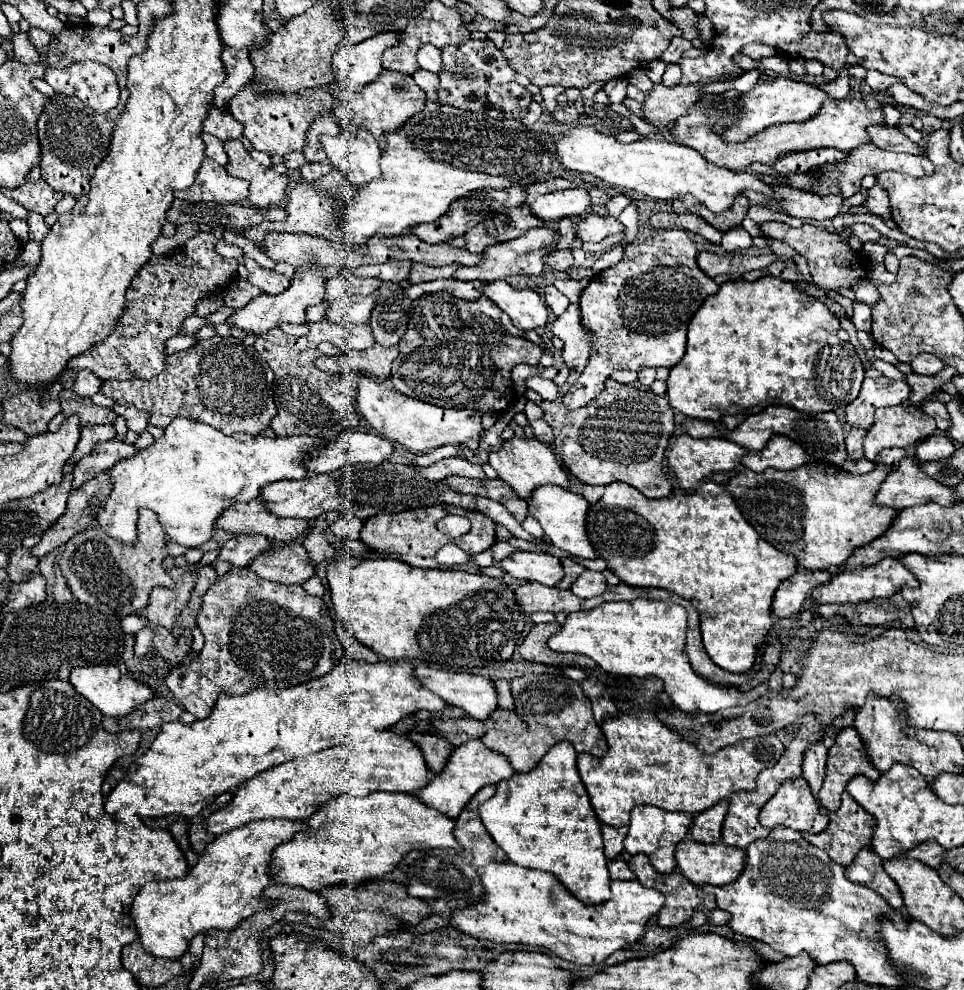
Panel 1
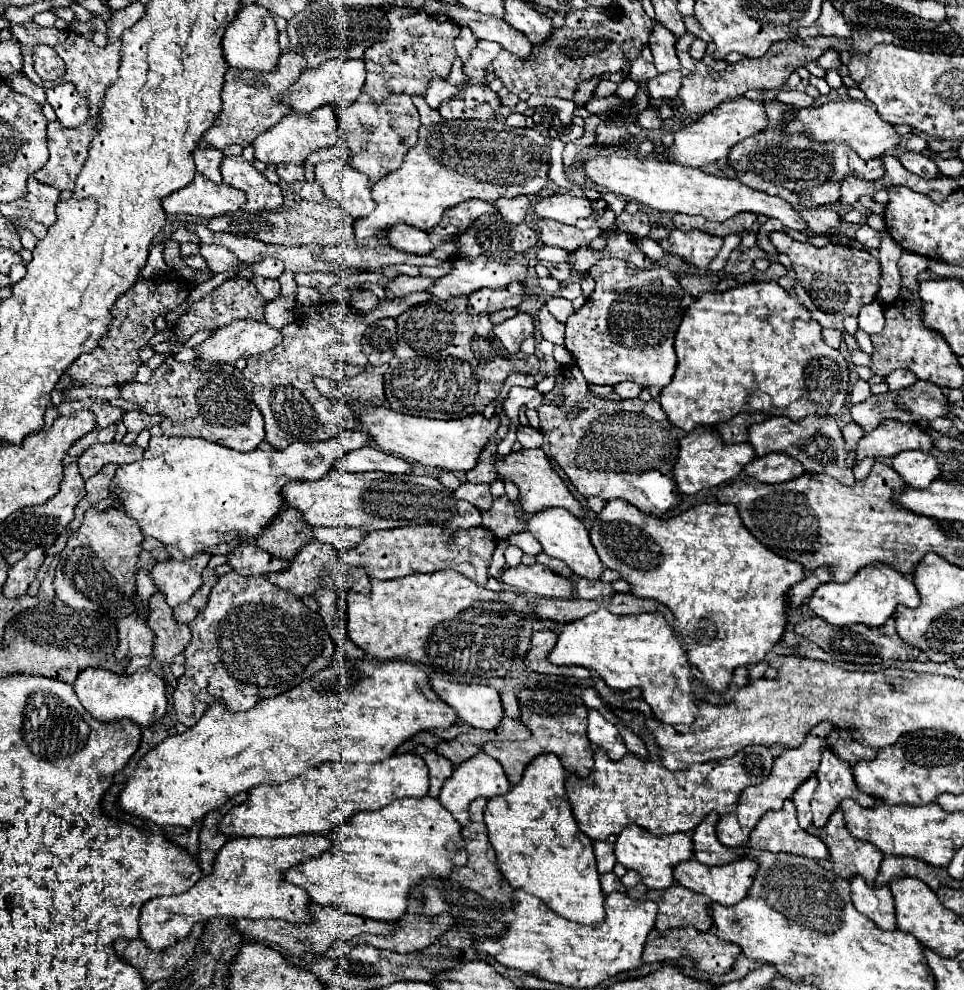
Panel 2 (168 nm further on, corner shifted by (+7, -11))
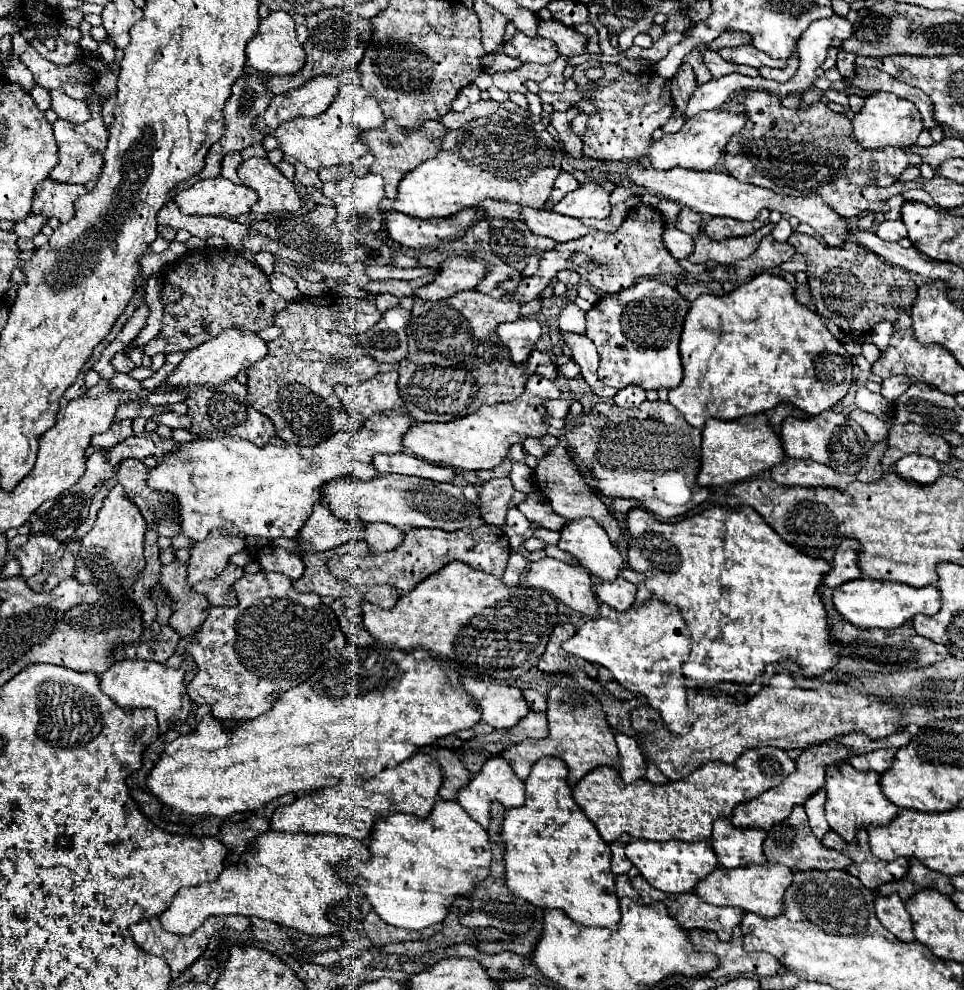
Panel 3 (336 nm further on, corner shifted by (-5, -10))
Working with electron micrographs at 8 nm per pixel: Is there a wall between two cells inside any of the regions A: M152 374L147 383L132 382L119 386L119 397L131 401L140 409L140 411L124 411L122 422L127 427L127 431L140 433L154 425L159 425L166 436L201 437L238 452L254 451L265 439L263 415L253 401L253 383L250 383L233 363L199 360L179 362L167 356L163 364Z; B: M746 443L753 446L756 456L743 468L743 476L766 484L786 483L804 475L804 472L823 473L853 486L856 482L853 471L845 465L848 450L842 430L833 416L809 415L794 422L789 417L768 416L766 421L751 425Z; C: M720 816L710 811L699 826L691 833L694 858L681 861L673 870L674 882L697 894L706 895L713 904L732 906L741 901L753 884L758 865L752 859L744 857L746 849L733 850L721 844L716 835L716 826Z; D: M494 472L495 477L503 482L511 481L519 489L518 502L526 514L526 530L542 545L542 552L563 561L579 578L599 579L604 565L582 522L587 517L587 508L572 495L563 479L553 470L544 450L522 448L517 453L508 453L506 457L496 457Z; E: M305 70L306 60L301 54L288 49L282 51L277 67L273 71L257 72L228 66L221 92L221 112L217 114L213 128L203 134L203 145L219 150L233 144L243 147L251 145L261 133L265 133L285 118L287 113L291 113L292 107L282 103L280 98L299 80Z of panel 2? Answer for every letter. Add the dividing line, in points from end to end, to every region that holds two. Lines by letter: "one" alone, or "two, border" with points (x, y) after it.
A: two, border (139, 411), (158, 415), (161, 418), (159, 424)
B: two, border (756, 456), (762, 456), (769, 452), (788, 454), (796, 458), (805, 471)
C: two, border (743, 856), (741, 855), (723, 864), (714, 865), (704, 864), (694, 858)
D: two, border (526, 517), (538, 510), (559, 506), (569, 510), (581, 519)
E: one

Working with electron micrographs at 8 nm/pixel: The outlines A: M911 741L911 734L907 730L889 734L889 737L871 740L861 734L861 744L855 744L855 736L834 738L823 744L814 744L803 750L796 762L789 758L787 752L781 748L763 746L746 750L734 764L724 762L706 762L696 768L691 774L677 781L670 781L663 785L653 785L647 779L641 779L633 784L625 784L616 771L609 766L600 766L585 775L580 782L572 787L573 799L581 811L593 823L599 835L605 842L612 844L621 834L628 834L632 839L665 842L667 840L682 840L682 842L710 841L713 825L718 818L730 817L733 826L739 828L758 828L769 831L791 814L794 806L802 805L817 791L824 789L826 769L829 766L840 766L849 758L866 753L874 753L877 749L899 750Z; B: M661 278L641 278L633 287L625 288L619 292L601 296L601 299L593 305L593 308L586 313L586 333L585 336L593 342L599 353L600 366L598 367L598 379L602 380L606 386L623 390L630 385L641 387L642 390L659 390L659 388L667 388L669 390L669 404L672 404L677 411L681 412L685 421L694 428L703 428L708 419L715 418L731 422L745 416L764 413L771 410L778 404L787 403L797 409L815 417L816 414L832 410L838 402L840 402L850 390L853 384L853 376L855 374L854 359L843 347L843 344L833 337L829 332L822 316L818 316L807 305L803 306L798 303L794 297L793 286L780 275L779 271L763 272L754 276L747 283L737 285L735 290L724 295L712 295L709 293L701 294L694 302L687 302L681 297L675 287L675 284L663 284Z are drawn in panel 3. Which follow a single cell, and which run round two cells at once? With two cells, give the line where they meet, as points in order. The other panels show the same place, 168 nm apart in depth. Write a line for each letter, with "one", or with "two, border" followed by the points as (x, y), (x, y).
A: two, border (796, 762), (795, 768), (778, 784), (751, 799), (739, 803), (732, 810), (731, 817)
B: two, border (690, 303), (682, 322), (682, 329), (678, 340), (682, 377), (669, 390)

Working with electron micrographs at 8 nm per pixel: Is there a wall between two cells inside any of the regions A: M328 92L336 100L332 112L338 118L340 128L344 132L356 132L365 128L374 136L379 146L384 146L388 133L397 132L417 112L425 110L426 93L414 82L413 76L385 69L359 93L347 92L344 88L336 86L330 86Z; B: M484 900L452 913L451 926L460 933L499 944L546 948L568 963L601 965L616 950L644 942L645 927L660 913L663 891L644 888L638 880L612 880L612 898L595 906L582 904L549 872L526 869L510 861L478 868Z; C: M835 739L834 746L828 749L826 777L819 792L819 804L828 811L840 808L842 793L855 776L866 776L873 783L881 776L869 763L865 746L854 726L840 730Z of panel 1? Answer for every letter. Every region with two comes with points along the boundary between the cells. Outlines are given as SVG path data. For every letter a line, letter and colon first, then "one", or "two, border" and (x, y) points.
A: one
B: one
C: one

